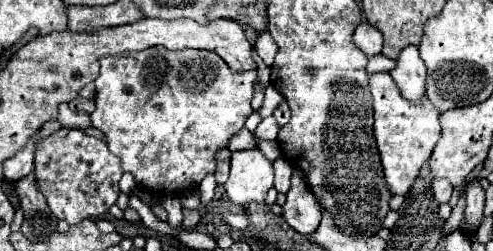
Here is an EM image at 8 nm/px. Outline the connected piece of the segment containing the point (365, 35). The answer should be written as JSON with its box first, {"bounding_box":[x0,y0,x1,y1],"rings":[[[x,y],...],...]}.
{"bounding_box":[353,23,383,55],"rings":[[[361,23],[355,33],[353,33],[353,43],[365,53],[365,55],[375,55],[381,53],[381,45],[383,45],[383,37],[381,33],[369,25],[369,23]]]}

